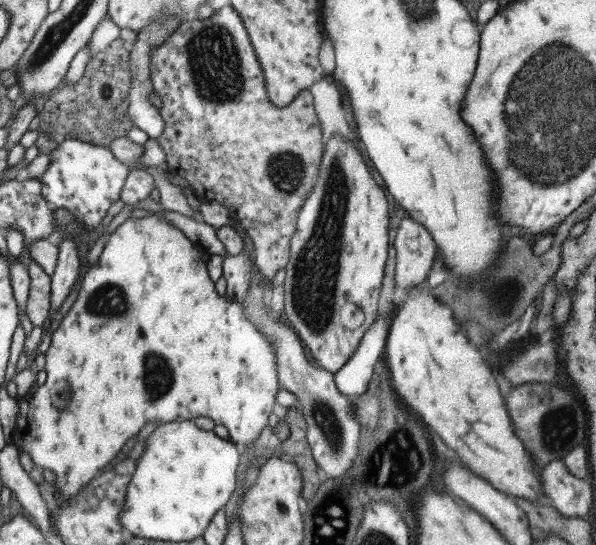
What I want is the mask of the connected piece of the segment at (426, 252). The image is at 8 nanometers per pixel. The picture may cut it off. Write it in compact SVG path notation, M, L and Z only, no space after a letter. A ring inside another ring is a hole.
M406 217L399 223L394 246L397 252L396 289L403 292L429 276L436 259L436 244L425 226Z

